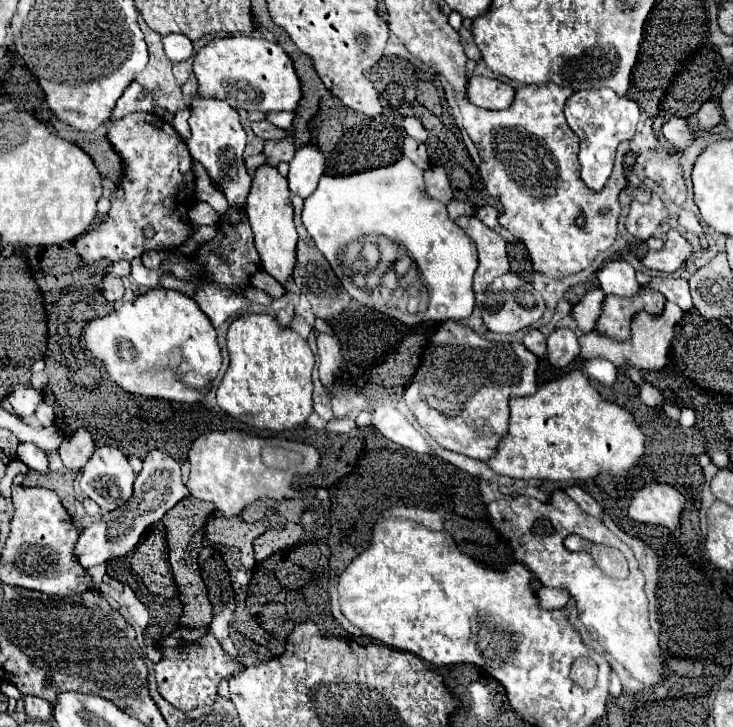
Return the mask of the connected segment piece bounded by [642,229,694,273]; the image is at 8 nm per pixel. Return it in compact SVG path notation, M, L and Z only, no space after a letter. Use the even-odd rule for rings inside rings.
M678 229L668 231L668 239L660 251L648 251L642 265L660 273L674 273L694 255L694 247L684 239Z

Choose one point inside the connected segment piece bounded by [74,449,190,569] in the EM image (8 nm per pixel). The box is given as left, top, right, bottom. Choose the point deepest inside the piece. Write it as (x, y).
(158, 487)

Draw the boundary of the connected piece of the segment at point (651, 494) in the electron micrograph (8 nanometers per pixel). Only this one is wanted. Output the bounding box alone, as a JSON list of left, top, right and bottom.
[628,483,684,529]

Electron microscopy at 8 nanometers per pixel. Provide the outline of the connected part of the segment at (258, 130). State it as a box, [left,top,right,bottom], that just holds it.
[252,121,288,139]

